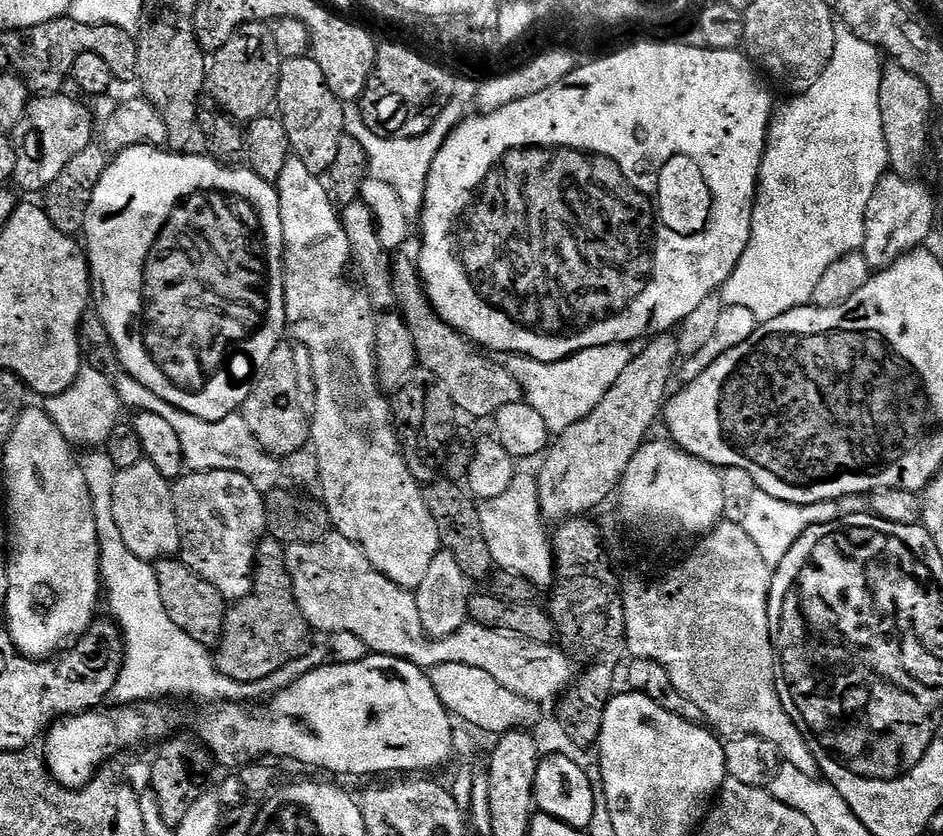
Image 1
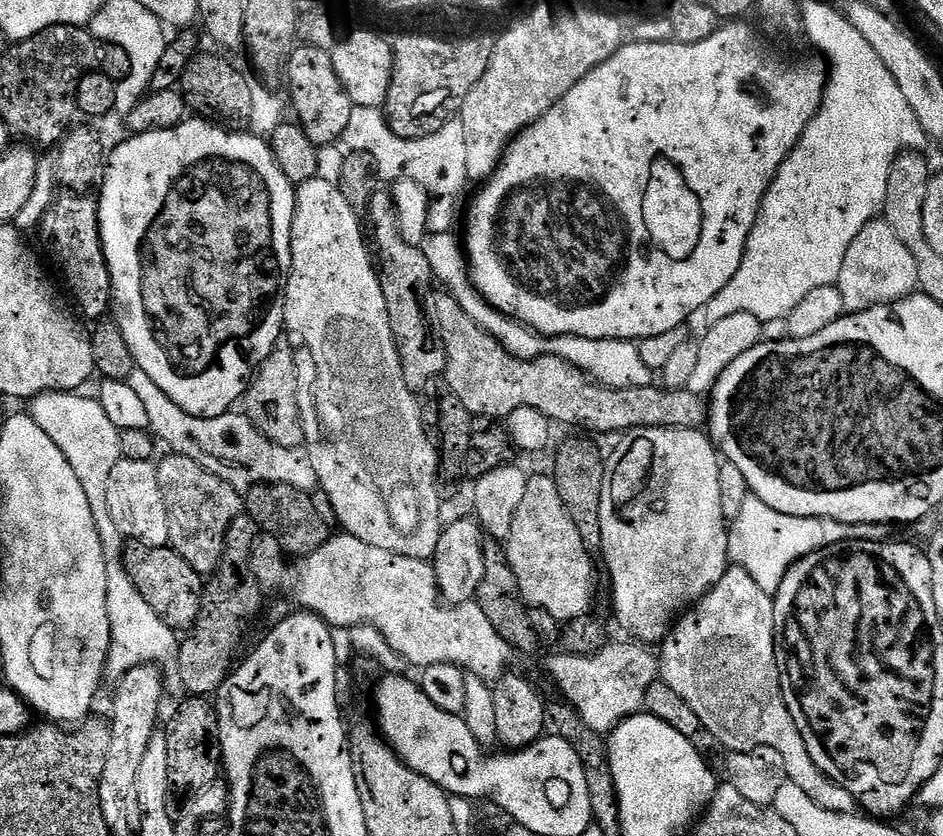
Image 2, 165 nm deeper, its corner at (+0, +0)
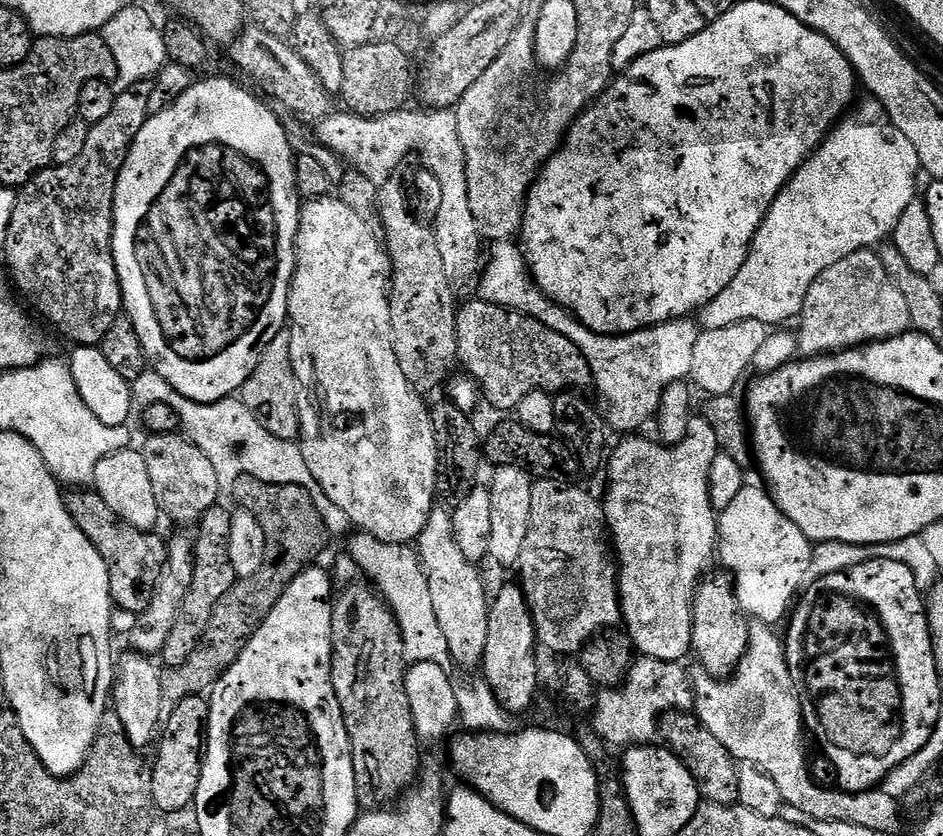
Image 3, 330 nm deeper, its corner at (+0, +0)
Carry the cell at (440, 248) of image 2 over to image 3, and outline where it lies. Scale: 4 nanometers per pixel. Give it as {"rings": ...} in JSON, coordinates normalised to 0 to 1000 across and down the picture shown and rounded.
{"rings":[[[528,287],[521,297],[522,303],[519,306],[516,303],[515,315],[507,330],[508,358],[533,368],[542,366],[547,373],[575,385],[575,390],[600,400],[600,404],[617,419],[628,444],[631,468],[636,468],[645,477],[651,496],[674,507],[690,504],[697,496],[703,468],[712,458],[729,456],[733,451],[736,413],[744,396],[737,382],[709,383],[706,388],[697,388],[679,397],[664,397],[661,402],[636,402],[573,346],[560,319],[555,295],[547,287]]]}

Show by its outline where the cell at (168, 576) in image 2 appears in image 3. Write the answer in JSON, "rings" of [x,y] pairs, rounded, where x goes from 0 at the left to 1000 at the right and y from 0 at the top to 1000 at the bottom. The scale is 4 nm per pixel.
{"rings":[[[100,586],[73,587],[69,592],[68,604],[74,620],[78,620],[83,634],[95,644],[100,658],[108,663],[108,672],[112,672],[120,724],[135,732],[153,732],[155,725],[159,725],[161,712],[178,671],[175,642],[165,641],[164,635],[152,636],[138,629],[138,624],[125,620],[125,615],[121,615],[121,610],[117,610],[117,605],[112,605],[112,600],[108,600]]]}

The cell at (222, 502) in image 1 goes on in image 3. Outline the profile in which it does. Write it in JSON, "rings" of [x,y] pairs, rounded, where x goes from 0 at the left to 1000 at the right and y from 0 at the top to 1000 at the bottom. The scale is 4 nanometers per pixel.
{"rings":[[[194,519],[158,520],[155,526],[151,532],[153,551],[171,614],[187,627],[211,628],[218,612],[230,606],[232,598],[229,597],[235,589],[231,567],[227,567],[227,557],[223,557],[223,548]]]}

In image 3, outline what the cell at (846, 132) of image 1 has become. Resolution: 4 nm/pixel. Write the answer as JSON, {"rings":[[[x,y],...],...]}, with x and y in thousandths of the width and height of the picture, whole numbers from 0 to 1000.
{"rings":[[[920,117],[920,121],[912,130],[910,129],[900,133],[883,152],[882,157],[875,163],[874,169],[865,176],[865,181],[838,212],[836,221],[828,227],[825,237],[821,237],[821,242],[817,246],[812,261],[806,267],[806,273],[800,280],[797,293],[795,294],[793,307],[787,318],[787,323],[783,323],[783,328],[778,328],[778,337],[774,337],[774,342],[770,342],[770,347],[766,347],[766,352],[761,352],[761,356],[757,356],[748,368],[742,370],[740,386],[743,394],[766,395],[766,390],[778,390],[778,385],[791,385],[792,383],[808,385],[815,390],[835,389],[831,388],[835,383],[843,384],[847,379],[855,361],[855,352],[859,352],[859,342],[863,342],[867,328],[880,323],[880,318],[893,313],[893,309],[901,309],[901,304],[928,298],[945,283],[946,276],[952,270],[952,261],[957,261],[957,251],[961,251],[961,246],[965,246],[965,242],[972,238],[973,234],[973,230],[971,230],[971,214],[978,211],[973,179],[969,179],[969,173],[965,170],[965,165],[961,165],[961,160],[957,160],[957,156],[952,156],[952,151],[948,151],[948,146],[942,140],[940,132],[928,117]]]}

